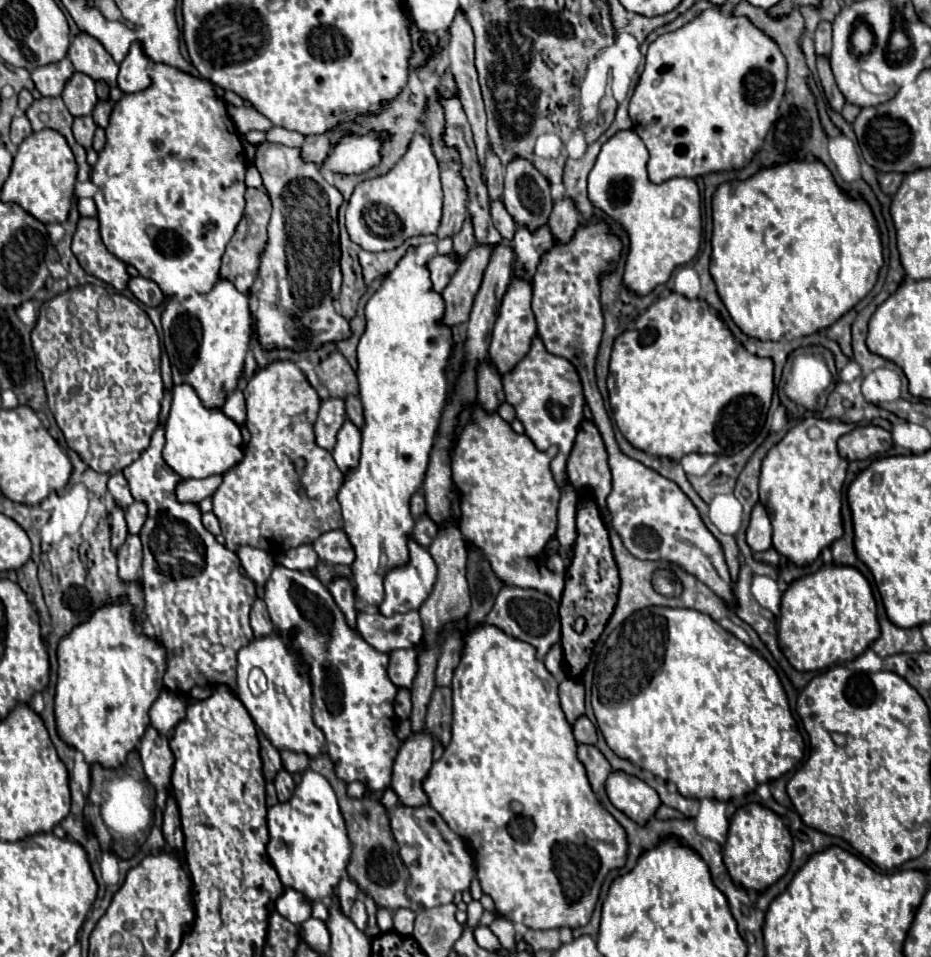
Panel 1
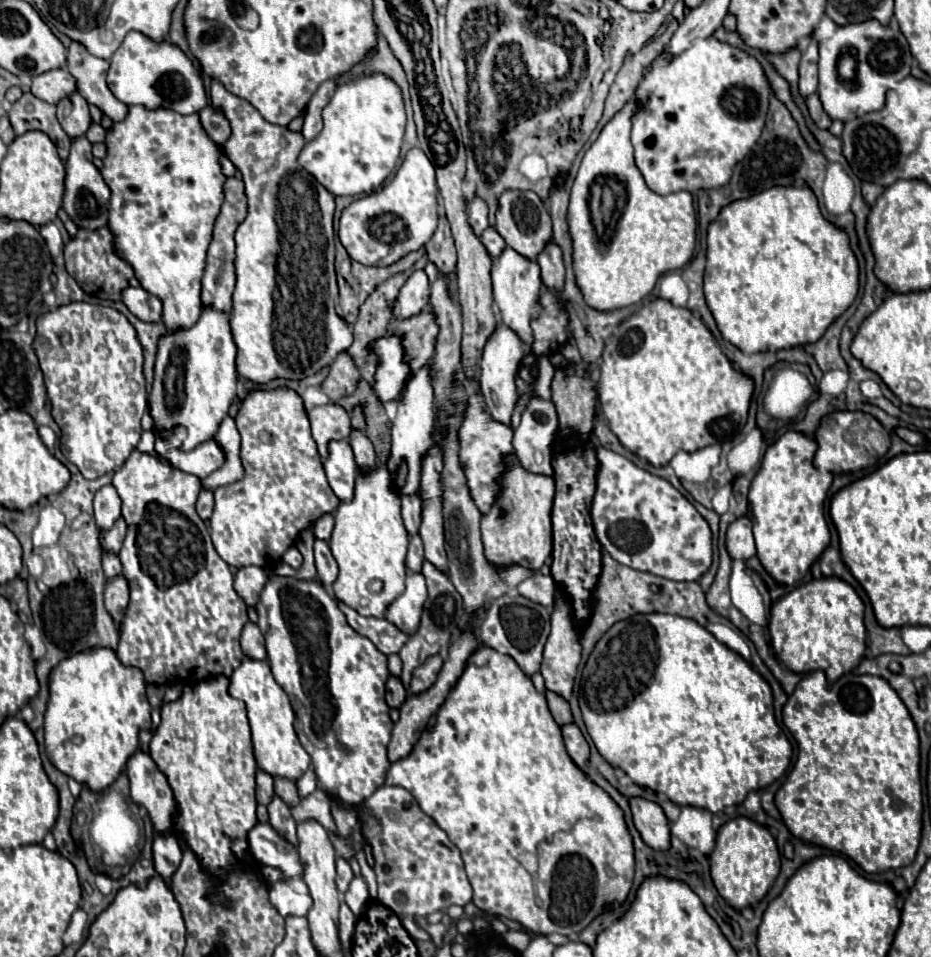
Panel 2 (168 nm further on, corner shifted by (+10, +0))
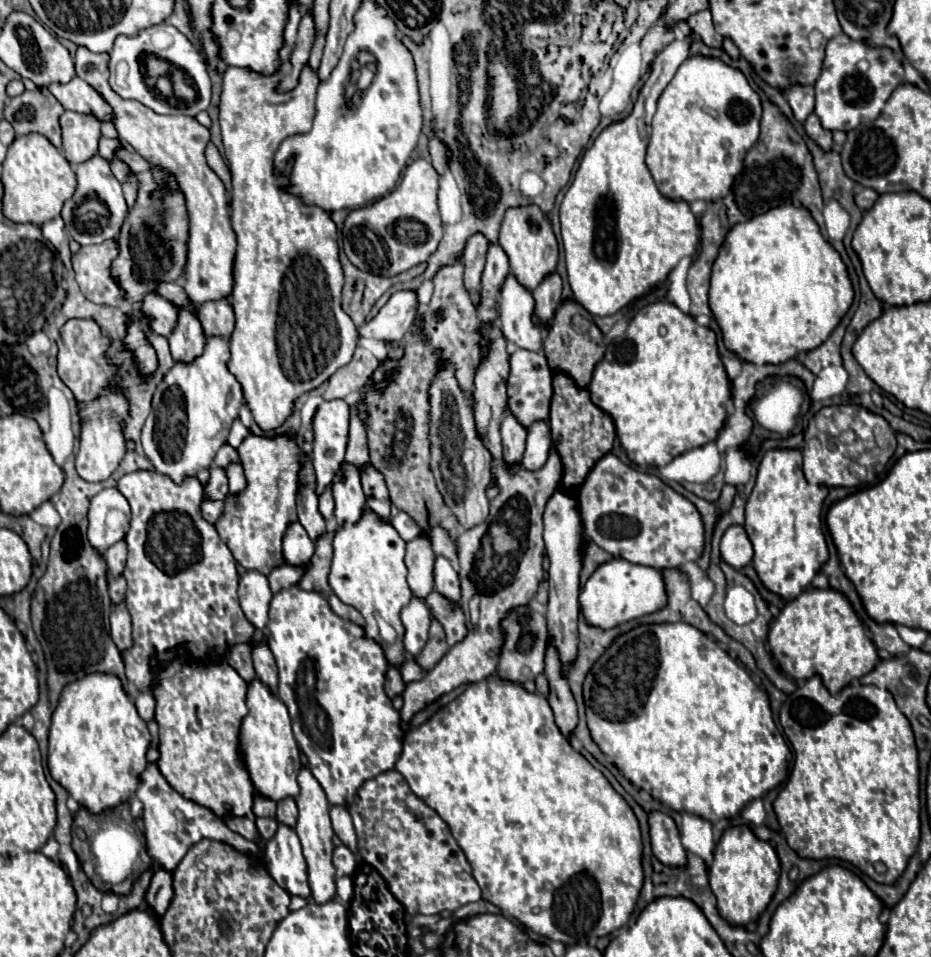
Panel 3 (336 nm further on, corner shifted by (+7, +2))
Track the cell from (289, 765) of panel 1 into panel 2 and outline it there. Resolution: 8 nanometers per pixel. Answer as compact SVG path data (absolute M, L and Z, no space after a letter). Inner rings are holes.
M277 778L275 780L275 794L289 806L289 808L293 808L293 806L297 806L299 804L299 794L297 794L297 788L295 788L295 784L293 782L289 782L287 778Z

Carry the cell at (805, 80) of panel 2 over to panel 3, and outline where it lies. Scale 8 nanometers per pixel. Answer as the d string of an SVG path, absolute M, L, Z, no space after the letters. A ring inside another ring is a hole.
M794 84L786 90L786 98L792 106L796 120L804 122L808 118L808 114L812 114L812 110L814 110L814 86Z

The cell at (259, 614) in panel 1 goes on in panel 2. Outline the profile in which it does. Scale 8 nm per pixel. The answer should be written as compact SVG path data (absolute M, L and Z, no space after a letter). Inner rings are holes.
M249 622L249 624L243 628L241 648L243 648L243 654L245 654L247 658L267 658L265 640L263 640L263 634L261 634L261 630L259 630L257 624Z

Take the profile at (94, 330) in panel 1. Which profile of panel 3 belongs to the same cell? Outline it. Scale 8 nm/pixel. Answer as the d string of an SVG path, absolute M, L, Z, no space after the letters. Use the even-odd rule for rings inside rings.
M72 318L60 328L60 336L56 340L58 344L58 358L56 358L56 370L60 380L72 390L76 404L78 404L78 416L80 416L80 450L76 454L76 470L82 480L86 482L100 482L106 480L122 462L128 440L124 438L124 422L130 412L130 400L126 398L124 390L120 388L120 376L118 366L110 362L106 350L110 346L112 338L102 334L102 328L92 318Z

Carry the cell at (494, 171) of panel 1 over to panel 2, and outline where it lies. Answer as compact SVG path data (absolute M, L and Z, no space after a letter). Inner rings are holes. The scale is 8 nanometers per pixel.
M473 198L467 204L467 218L469 218L469 226L473 230L473 234L477 234L477 238L483 234L483 230L489 226L487 224L487 206L481 198Z

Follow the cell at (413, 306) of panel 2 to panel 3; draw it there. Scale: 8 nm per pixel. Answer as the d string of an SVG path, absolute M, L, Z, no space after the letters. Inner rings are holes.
M400 290L390 296L390 300L380 308L378 316L360 328L360 336L382 340L382 342L402 342L406 330L412 326L418 314L418 296L414 290Z

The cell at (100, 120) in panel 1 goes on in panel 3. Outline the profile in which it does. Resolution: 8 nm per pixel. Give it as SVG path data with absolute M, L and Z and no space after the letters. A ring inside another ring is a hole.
M100 136L100 144L98 144L98 154L106 160L114 158L114 150L120 146L118 140L112 140L112 138L106 138L106 136Z

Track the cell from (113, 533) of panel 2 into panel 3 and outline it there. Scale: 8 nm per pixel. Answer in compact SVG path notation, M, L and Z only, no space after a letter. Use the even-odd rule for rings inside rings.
M120 540L120 542L112 544L112 546L106 550L104 558L106 558L106 564L108 564L110 574L120 576L122 570L124 570L124 560L126 560L126 542Z

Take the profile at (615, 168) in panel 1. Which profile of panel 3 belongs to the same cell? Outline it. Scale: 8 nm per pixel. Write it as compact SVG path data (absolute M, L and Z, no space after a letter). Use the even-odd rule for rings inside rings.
M690 32L682 40L670 42L656 56L650 68L650 76L640 88L640 94L634 102L632 112L626 118L612 122L600 132L592 148L586 150L580 162L580 168L576 172L576 178L560 204L562 242L564 242L564 252L566 252L568 280L574 292L574 300L582 304L592 316L616 314L620 308L628 306L632 300L644 294L650 286L664 282L668 272L678 264L680 258L692 256L696 252L700 228L688 202L662 196L644 164L646 146L648 146L648 138L652 130L652 118L656 112L656 100L660 98L668 82L674 78L678 66L688 58L690 46L694 40L696 40L696 32Z

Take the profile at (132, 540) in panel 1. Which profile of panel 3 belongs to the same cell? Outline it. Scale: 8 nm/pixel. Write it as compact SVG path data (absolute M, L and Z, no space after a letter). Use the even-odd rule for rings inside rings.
M120 602L112 608L110 624L112 624L112 640L120 648L120 652L124 652L126 648L132 646L132 638L130 638L132 620L130 620L130 614L128 614L128 608L124 602Z

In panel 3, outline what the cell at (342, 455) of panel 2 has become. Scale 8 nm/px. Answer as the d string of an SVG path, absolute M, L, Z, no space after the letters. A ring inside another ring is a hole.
M342 462L336 478L332 482L332 494L336 500L336 510L334 516L338 524L344 522L356 522L360 518L360 508L364 508L364 492L360 486L360 470L350 464Z

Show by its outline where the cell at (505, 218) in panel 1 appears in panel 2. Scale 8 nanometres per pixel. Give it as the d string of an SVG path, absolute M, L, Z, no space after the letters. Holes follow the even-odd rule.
M487 228L483 234L481 234L481 244L485 246L487 254L491 256L491 260L497 260L501 256L501 252L505 250L505 240L499 236L499 232L495 228Z

